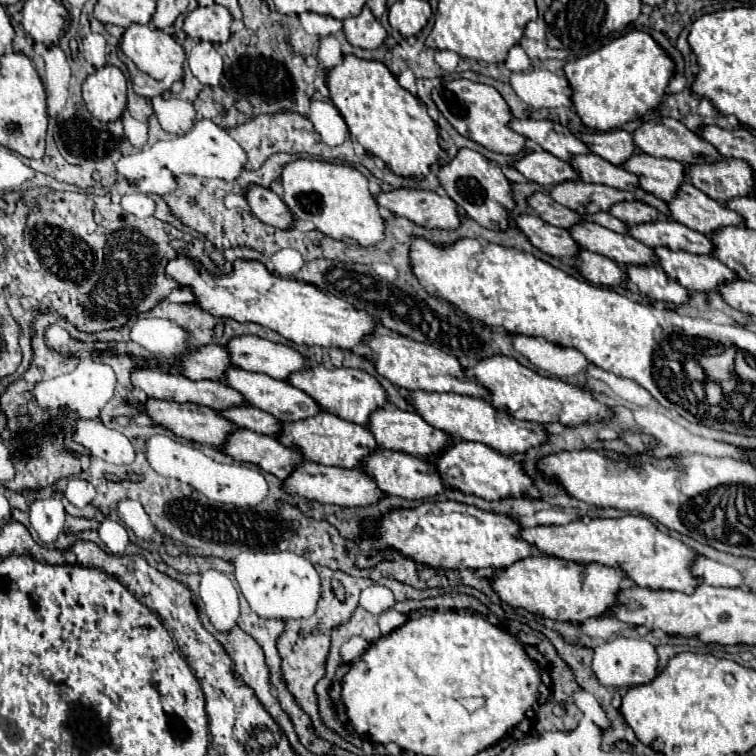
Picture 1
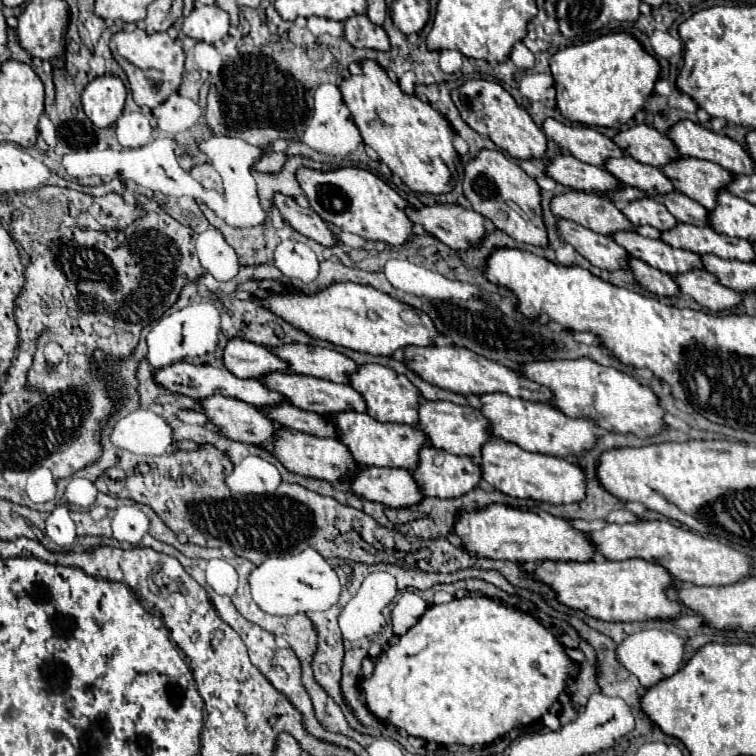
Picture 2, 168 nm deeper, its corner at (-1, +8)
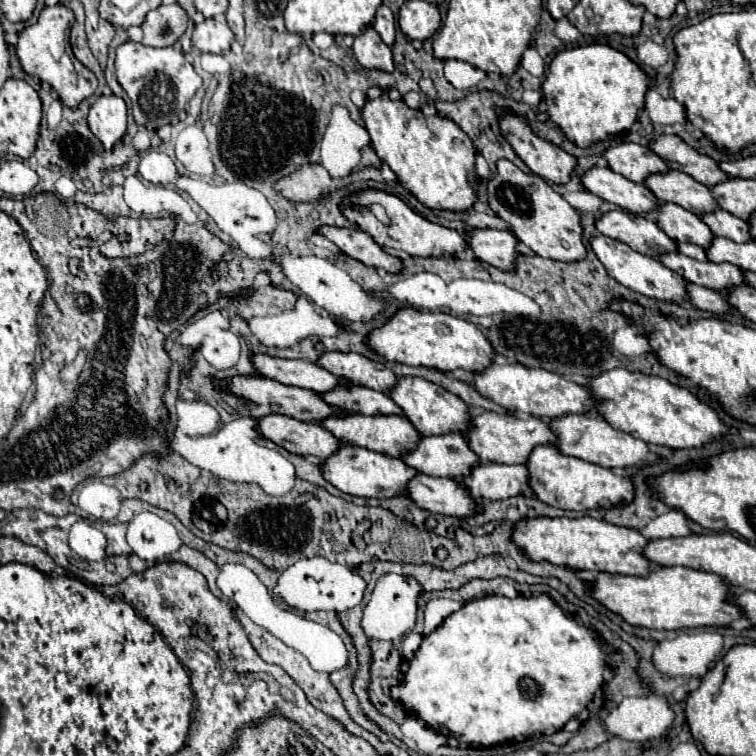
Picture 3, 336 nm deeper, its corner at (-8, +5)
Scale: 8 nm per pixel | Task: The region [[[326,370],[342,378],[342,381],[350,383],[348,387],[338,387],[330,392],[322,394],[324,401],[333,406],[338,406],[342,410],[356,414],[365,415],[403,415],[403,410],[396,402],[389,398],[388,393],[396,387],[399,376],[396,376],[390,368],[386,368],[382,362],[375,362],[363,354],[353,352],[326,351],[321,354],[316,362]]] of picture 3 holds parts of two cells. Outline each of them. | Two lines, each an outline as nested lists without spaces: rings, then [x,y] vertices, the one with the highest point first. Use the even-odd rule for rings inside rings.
[[[326,351],[316,362],[353,385],[366,386],[389,393],[396,387],[399,376],[382,362],[375,362],[363,354],[353,352]]]
[[[350,384],[321,395],[324,401],[342,410],[365,415],[403,415],[403,410],[389,398],[388,393],[366,386]]]

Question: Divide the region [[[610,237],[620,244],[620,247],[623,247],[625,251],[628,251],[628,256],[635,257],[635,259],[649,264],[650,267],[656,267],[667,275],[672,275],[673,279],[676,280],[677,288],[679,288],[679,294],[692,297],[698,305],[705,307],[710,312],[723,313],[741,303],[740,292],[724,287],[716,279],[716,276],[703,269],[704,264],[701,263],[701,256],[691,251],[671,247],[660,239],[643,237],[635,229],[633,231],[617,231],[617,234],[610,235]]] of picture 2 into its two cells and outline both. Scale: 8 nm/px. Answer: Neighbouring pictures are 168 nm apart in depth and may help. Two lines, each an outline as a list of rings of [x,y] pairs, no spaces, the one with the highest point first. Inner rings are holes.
[[[617,231],[617,234],[610,235],[613,241],[620,244],[628,256],[635,257],[656,267],[667,275],[685,274],[686,271],[702,270],[701,256],[691,251],[671,247],[660,239],[650,239],[633,231]]]
[[[707,270],[686,271],[685,274],[672,275],[676,280],[679,294],[693,298],[698,305],[712,313],[723,313],[741,303],[741,294],[720,284],[716,276]]]

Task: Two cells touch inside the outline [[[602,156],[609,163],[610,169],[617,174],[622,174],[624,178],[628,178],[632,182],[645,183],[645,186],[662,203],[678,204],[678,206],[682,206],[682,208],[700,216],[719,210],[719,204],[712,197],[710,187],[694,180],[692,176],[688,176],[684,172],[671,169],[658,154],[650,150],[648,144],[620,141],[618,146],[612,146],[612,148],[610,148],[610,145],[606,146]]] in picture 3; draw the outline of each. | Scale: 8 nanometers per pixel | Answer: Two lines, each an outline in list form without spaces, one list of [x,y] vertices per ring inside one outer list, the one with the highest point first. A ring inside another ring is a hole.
[[[620,141],[618,146],[606,146],[602,156],[610,169],[637,183],[645,183],[648,176],[663,174],[671,169],[658,154],[650,150],[648,144],[643,143]]]
[[[670,169],[663,174],[652,174],[646,179],[645,186],[662,203],[678,204],[693,214],[702,216],[719,210],[710,187],[678,170]]]

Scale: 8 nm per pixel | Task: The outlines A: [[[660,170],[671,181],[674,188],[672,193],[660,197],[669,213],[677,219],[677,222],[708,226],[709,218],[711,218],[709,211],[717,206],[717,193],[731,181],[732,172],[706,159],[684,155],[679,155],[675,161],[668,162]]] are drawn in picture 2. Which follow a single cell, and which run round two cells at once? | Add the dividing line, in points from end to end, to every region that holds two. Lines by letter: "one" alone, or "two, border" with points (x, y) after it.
A: two, border (674, 190), (682, 192), (709, 210)

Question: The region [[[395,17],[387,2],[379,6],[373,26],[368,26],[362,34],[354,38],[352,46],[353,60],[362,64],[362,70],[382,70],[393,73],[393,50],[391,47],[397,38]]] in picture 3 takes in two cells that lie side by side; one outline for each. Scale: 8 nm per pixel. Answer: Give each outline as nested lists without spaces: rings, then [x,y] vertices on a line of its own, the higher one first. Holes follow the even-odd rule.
[[[385,1],[379,6],[378,11],[376,11],[373,28],[380,38],[382,38],[384,44],[387,44],[389,47],[393,46],[397,38],[398,26],[392,10],[390,10],[388,3]]]
[[[368,26],[362,34],[354,38],[352,50],[353,60],[356,64],[356,60],[362,64],[362,70],[382,70],[386,73],[395,71],[393,50],[384,44],[373,26]]]

